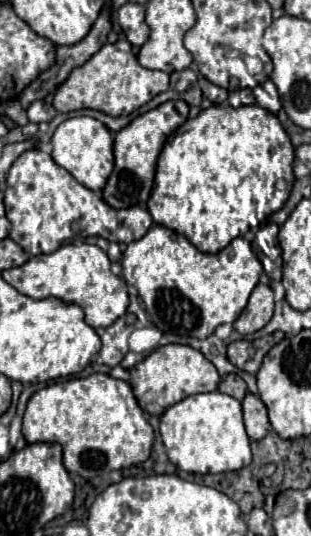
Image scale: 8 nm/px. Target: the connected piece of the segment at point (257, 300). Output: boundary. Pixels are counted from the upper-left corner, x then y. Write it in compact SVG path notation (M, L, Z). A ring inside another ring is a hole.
M259 282L241 312L241 316L235 320L233 328L239 334L253 334L261 330L273 316L273 290L267 282Z

